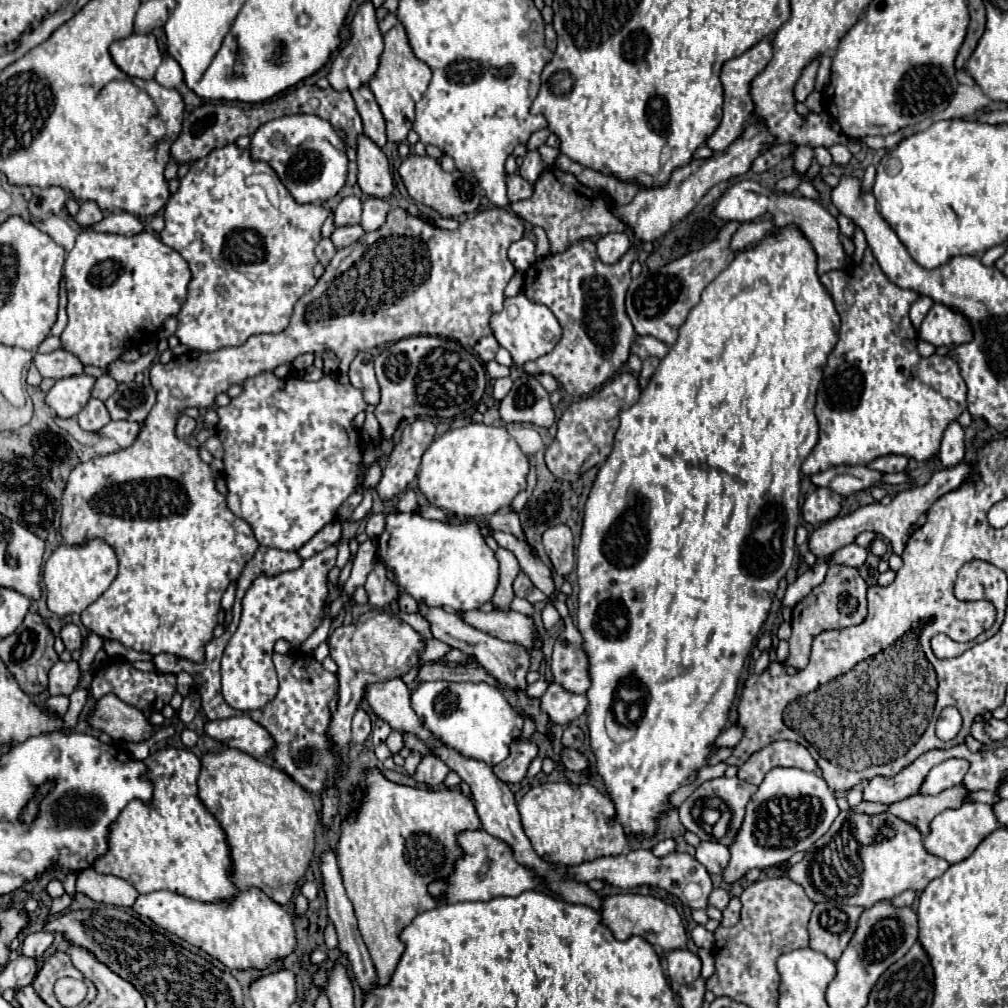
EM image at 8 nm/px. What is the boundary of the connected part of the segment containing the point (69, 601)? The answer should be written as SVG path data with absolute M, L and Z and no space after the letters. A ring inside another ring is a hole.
M89 540L85 548L61 544L45 562L43 584L47 596L47 608L59 616L81 614L89 604L93 604L115 580L117 576L117 556L109 544L103 540Z

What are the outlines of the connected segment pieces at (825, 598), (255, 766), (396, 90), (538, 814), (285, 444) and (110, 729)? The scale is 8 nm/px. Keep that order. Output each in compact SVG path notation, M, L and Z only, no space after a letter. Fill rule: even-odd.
M835 564L829 568L823 584L819 584L817 588L813 588L813 592L809 596L805 596L801 602L795 604L793 608L793 636L789 638L789 658L787 658L787 666L793 666L795 670L803 670L809 662L809 652L811 652L811 642L817 634L821 634L823 630L833 630L833 628L847 628L847 626L855 626L861 624L867 616L867 582L859 576L857 568L851 566L843 566L843 564Z
M227 748L223 752L211 752L201 758L201 774L197 780L199 786L199 800L205 808L213 814L213 818L221 824L229 850L231 850L231 880L237 888L259 888L263 890L273 902L285 906L293 890L297 890L297 882L303 878L309 860L313 858L315 848L315 826L317 826L317 810L313 800L305 788L301 788L289 774L273 764L263 764L253 756L239 752L235 748Z
M395 24L385 36L383 36L383 52L379 60L379 68L373 74L373 80L369 80L369 88L375 94L375 100L383 112L385 124L387 124L387 140L389 142L403 142L407 138L407 132L413 126L415 118L415 104L421 100L423 92L429 86L431 70L427 64L417 60L411 52L405 28L401 24Z
M547 782L531 788L517 804L521 814L523 832L531 840L533 850L539 858L551 864L583 864L601 856L617 856L627 848L627 834L621 824L609 826L607 820L615 814L609 798L605 798L591 784L571 784L571 782Z
M263 372L245 380L241 396L229 406L217 408L217 436L223 442L223 464L227 480L227 504L231 512L243 518L255 532L261 546L279 550L299 550L325 524L333 522L333 514L357 490L357 472L361 462L359 430L351 420L367 408L363 394L351 384L339 384L331 376L319 382L303 382L297 376L277 378L273 372Z
M109 694L95 700L89 714L89 726L109 734L113 740L139 742L153 734L153 726L147 722L141 710L125 704L121 698Z

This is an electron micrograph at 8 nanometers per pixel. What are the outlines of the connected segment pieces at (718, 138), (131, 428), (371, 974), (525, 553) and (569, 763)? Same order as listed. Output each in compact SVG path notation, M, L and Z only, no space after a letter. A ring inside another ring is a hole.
M761 40L759 44L755 44L753 48L749 48L745 54L731 58L723 64L721 68L721 82L723 82L723 90L725 90L725 102L723 102L723 118L717 126L717 130L705 140L705 146L709 146L711 150L725 150L743 130L743 124L753 120L753 100L749 94L749 86L751 80L769 64L769 60L773 58L773 48L769 40Z
M123 420L123 422L109 422L105 428L101 428L101 432L97 432L99 436L107 436L107 438L113 438L121 448L127 448L133 444L133 440L137 438L137 432L139 432L139 422L129 422L129 420Z
M327 850L319 856L319 870L321 870L321 880L323 880L323 890L325 890L325 896L327 896L327 912L329 912L329 918L331 922L335 924L335 930L337 930L337 938L339 938L339 950L349 958L349 964L351 964L351 970L361 986L363 992L371 990L377 982L377 974L375 974L375 966L373 966L373 960L369 956L369 950L357 930L357 920L355 920L355 914L353 914L353 906L345 894L345 888L343 888L343 880L341 880L341 874L339 874L339 868L337 868L337 860L335 860L335 852L333 850Z
M493 532L493 536L499 546L511 550L517 556L521 572L529 576L535 588L539 588L543 594L553 594L553 576L549 568L541 562L539 556L533 554L533 548L525 540L519 540L513 534L505 534L505 532Z
M563 750L563 764L569 768L569 770L575 770L575 772L583 772L589 768L589 762L583 754L579 754L577 750Z

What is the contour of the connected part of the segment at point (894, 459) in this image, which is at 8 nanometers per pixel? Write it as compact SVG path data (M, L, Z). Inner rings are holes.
M891 454L891 456L881 456L881 458L877 458L877 460L873 460L873 462L869 464L871 470L879 470L879 472L883 472L883 474L903 472L905 466L907 466L907 458L905 458L905 456L895 456L895 454Z

